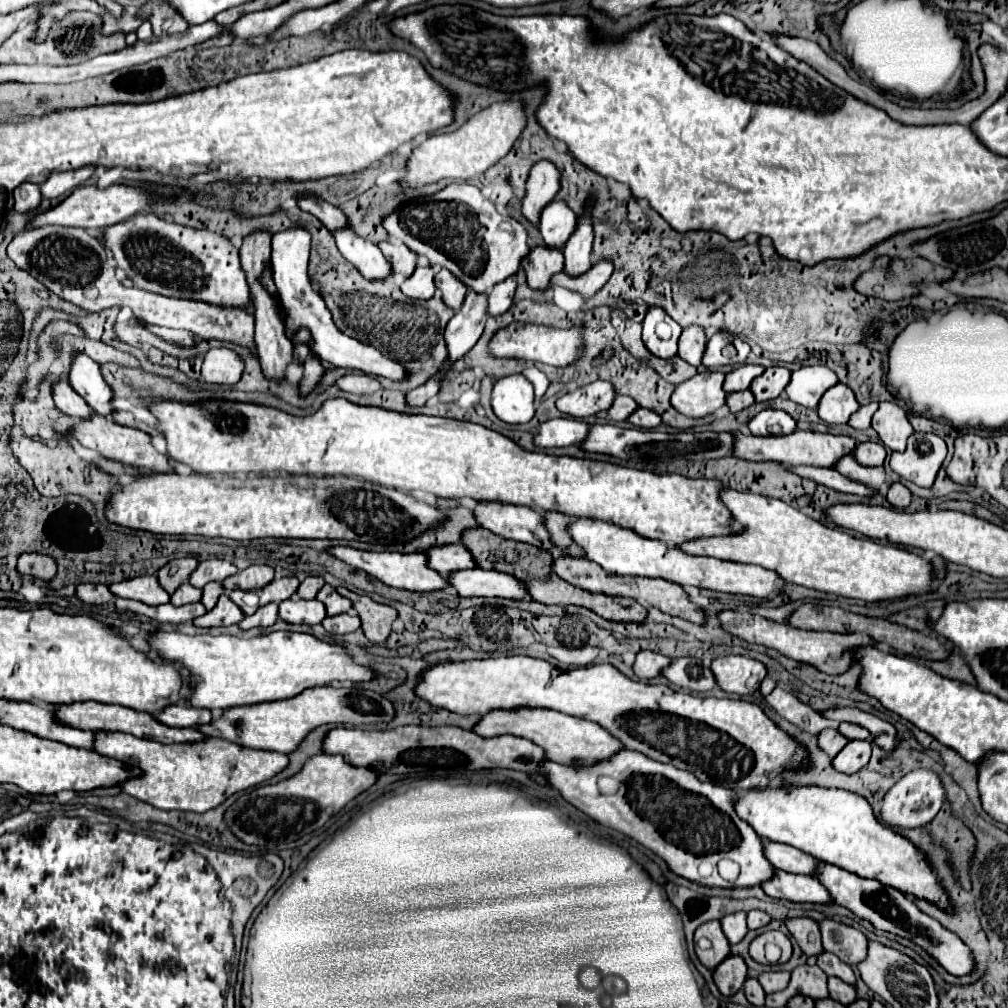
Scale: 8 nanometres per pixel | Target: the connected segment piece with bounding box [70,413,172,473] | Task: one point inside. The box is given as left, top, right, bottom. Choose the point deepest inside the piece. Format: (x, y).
(129, 446)

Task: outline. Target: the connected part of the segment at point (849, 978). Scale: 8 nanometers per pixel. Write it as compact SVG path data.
M822 951L822 953L816 957L816 963L818 963L828 975L836 975L836 977L840 977L842 981L854 985L854 971L850 969L850 965L846 965L844 961L840 961L834 953Z

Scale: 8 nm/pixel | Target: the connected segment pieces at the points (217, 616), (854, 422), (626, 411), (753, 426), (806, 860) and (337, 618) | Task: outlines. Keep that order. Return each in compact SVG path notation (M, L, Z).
M222 595L216 603L216 607L208 613L204 613L202 617L196 617L192 623L196 627L216 627L216 625L234 625L240 623L244 617L244 613L240 611L240 607L230 601L230 597Z
M868 403L868 405L862 405L848 421L848 425L852 425L854 429L868 429L870 427L870 421L872 421L872 415L878 411L878 403Z
M618 395L614 399L614 405L608 411L598 413L598 417L608 421L628 421L628 417L638 409L638 403L626 395Z
M766 409L766 411L760 411L748 423L748 429L750 429L752 435L760 435L760 437L766 437L766 435L788 435L788 433L792 433L796 429L796 421L786 411Z
M762 839L762 849L766 859L776 867L790 873L804 873L814 875L816 873L816 859L802 853L800 849L794 849L784 843L774 843L768 839Z
M356 613L334 615L334 617L326 617L322 625L330 635L346 635L346 633L354 633L356 629L360 629L360 617Z

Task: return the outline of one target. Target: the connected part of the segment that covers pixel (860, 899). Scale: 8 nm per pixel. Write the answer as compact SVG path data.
M818 861L818 877L816 877L830 893L830 897L850 909L854 915L868 919L876 929L882 931L890 931L894 935L906 937L912 943L920 945L922 949L926 949L932 957L936 957L936 961L952 975L966 975L972 971L974 967L974 959L970 955L970 949L960 941L958 935L954 935L952 931L944 929L936 919L928 917L926 913L922 913L910 899L906 899L906 895L898 889L892 889L888 885L882 885L876 879L864 879L858 877L856 873L850 873L846 869L834 867L826 861Z

